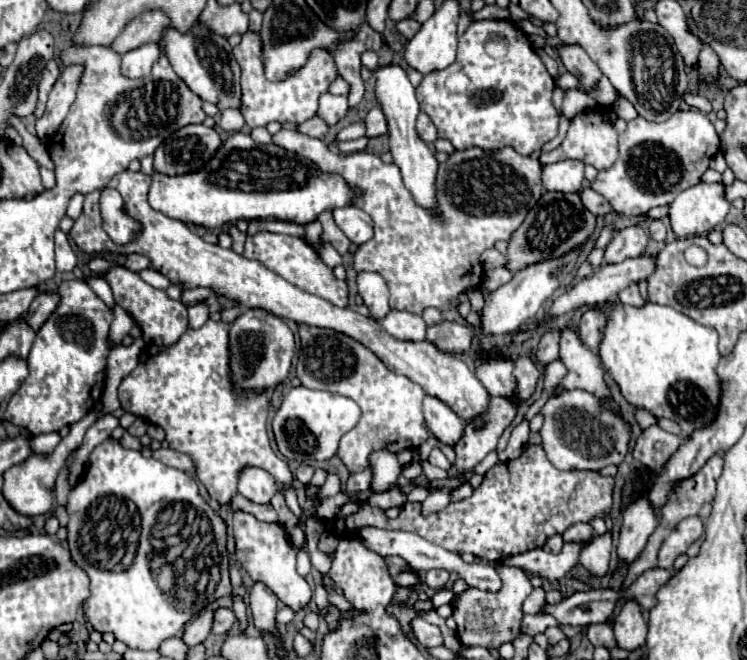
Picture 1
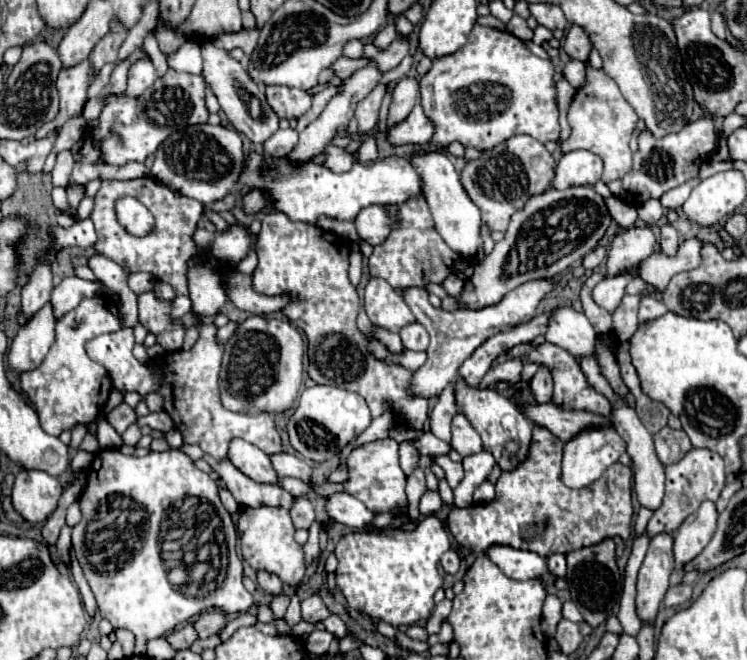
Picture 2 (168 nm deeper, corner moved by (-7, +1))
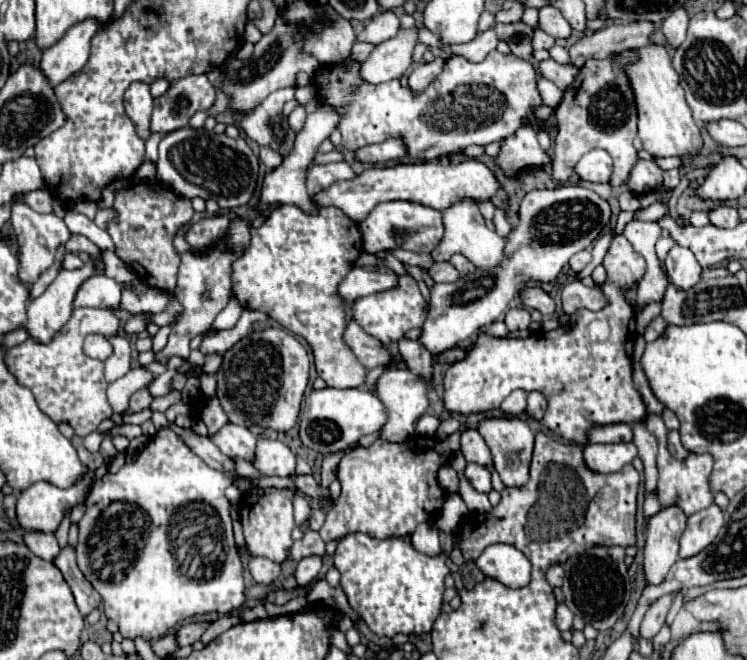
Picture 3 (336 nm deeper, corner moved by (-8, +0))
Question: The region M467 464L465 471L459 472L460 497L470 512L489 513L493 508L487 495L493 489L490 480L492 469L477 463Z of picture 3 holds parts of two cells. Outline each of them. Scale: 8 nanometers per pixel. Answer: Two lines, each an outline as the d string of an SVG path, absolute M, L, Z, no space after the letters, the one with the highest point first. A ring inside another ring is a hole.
M467 463L465 468L464 477L469 485L472 485L479 493L486 493L492 490L491 474L492 469L478 465L477 463Z
M459 472L459 478L459 494L462 500L464 500L465 506L468 506L468 510L477 513L489 513L493 505L491 505L488 495L486 493L479 493L472 485L469 485L463 472Z

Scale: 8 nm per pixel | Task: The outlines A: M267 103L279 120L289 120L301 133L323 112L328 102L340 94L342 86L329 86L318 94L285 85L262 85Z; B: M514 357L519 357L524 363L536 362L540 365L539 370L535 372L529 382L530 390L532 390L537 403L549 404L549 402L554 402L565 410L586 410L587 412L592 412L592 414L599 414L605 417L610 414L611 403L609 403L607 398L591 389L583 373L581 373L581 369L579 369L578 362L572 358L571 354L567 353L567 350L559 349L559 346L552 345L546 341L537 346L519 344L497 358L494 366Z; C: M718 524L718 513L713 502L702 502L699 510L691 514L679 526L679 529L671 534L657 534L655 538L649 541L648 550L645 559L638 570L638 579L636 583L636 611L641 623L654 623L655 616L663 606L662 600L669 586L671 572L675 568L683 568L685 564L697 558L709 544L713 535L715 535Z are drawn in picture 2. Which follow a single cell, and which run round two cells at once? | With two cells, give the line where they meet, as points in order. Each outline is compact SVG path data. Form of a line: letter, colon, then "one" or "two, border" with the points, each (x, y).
A: two, border (314, 95), (310, 108), (293, 122)
B: two, border (540, 365), (546, 365), (550, 370), (553, 382), (552, 401)
C: two, border (672, 535), (673, 543), (671, 548), (673, 560), (677, 567)

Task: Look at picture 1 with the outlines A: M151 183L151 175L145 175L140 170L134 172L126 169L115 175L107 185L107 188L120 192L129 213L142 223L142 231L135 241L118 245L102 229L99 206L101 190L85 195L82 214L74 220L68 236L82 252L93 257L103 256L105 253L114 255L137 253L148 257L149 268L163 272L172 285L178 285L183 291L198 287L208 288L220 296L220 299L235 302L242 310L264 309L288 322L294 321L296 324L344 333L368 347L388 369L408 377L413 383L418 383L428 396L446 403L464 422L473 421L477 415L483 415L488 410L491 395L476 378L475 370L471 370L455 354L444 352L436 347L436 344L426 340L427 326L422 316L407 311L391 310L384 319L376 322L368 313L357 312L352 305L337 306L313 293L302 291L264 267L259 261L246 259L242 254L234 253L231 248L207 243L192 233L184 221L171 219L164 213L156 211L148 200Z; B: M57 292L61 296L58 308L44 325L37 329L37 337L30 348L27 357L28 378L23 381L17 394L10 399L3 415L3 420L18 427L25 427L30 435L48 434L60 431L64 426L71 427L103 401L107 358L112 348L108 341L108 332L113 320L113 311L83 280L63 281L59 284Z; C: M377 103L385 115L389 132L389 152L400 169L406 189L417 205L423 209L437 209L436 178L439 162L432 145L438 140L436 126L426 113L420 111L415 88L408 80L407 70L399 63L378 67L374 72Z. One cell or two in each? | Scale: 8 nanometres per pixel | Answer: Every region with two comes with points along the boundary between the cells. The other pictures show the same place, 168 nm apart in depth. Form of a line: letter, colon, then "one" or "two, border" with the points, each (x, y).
A: two, border (379, 322), (389, 334), (400, 340), (425, 340)
B: one
C: two, border (421, 112), (415, 119), (414, 128), (417, 134), (426, 143), (431, 145)

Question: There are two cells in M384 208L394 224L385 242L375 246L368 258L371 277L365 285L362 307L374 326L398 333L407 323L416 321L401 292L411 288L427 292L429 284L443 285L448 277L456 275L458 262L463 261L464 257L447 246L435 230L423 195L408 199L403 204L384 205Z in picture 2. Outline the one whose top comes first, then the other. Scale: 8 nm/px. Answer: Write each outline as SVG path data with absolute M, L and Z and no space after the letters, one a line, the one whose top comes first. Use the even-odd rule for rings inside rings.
M423 195L408 199L403 204L384 205L384 208L394 224L385 242L375 246L368 258L371 277L383 278L398 292L411 288L427 292L429 284L443 285L448 277L456 275L458 262L463 261L464 257L447 246L435 230L432 214Z
M370 277L365 286L362 307L374 326L398 333L407 323L416 321L401 292L383 278Z

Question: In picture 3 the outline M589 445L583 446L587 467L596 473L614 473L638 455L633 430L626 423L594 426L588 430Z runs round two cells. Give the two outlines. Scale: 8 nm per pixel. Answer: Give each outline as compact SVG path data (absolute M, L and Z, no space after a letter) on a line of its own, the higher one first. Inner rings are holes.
M626 423L594 426L588 430L589 444L633 442L633 430Z
M633 442L583 446L584 461L596 473L620 471L624 465L631 464L637 455L638 451Z

